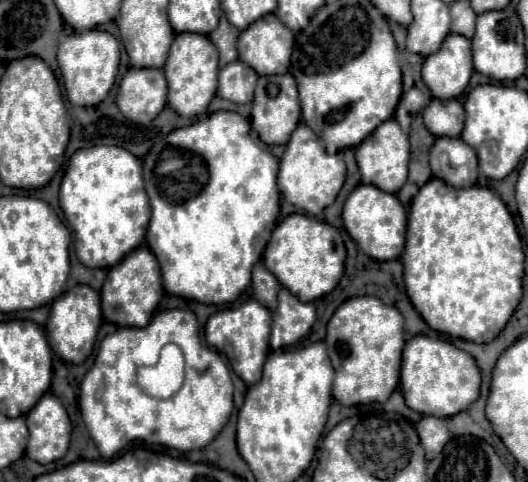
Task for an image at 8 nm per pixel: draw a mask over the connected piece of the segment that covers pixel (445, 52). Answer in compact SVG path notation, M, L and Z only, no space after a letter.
M449 35L441 49L423 63L423 81L433 97L457 99L473 75L471 41L467 37Z

